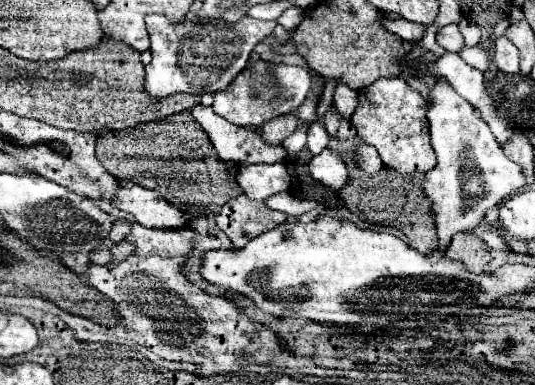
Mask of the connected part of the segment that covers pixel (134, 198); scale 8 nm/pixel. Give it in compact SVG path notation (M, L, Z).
M122 185L112 195L112 205L130 213L140 225L150 229L180 229L186 227L186 219L180 209L170 205L158 191L144 189L140 185Z

